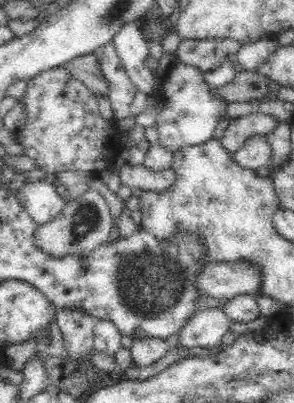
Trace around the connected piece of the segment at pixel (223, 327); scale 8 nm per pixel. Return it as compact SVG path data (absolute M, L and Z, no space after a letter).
M204 308L194 312L180 327L178 344L185 348L210 348L221 344L220 339L229 331L230 323L225 308Z

